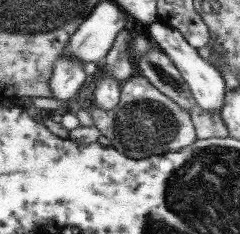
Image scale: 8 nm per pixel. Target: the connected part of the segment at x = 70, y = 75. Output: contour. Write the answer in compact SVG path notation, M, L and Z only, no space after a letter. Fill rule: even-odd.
M63 57L56 63L51 77L51 90L56 100L66 102L77 96L82 85L91 79L84 73L84 63Z

